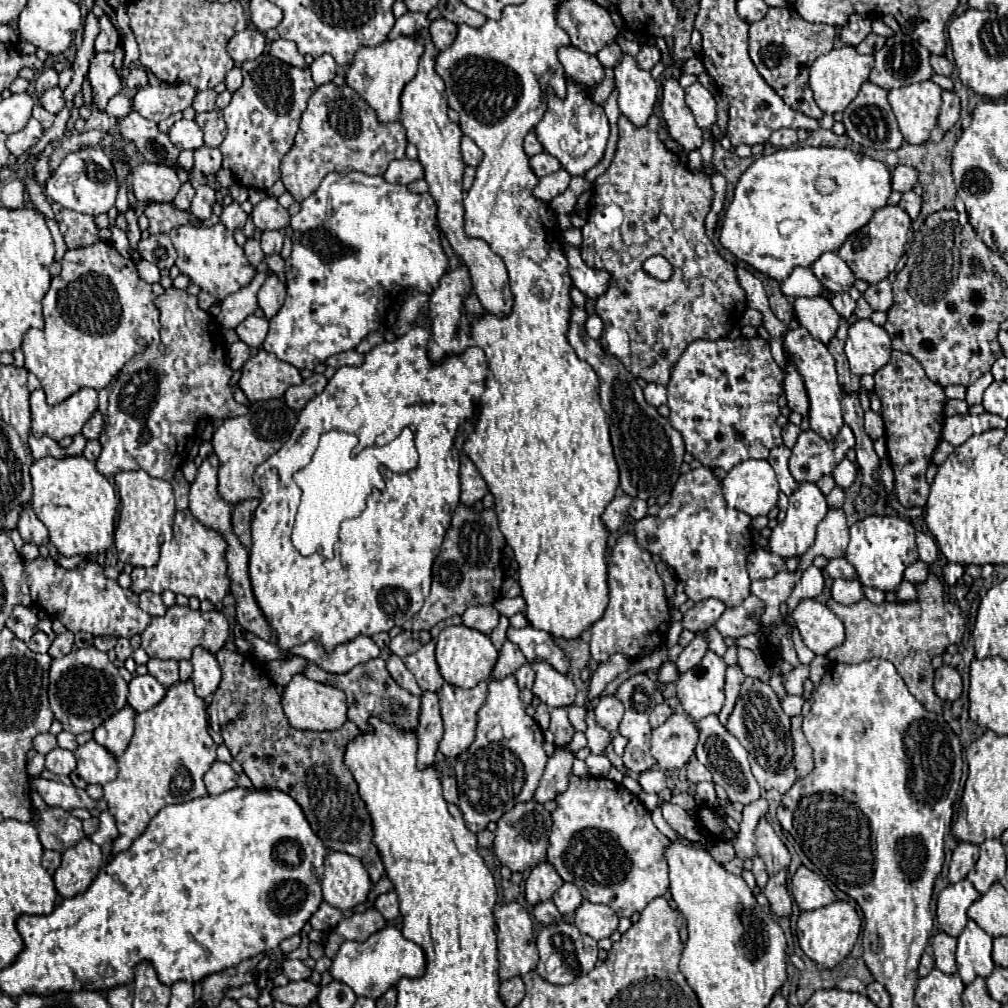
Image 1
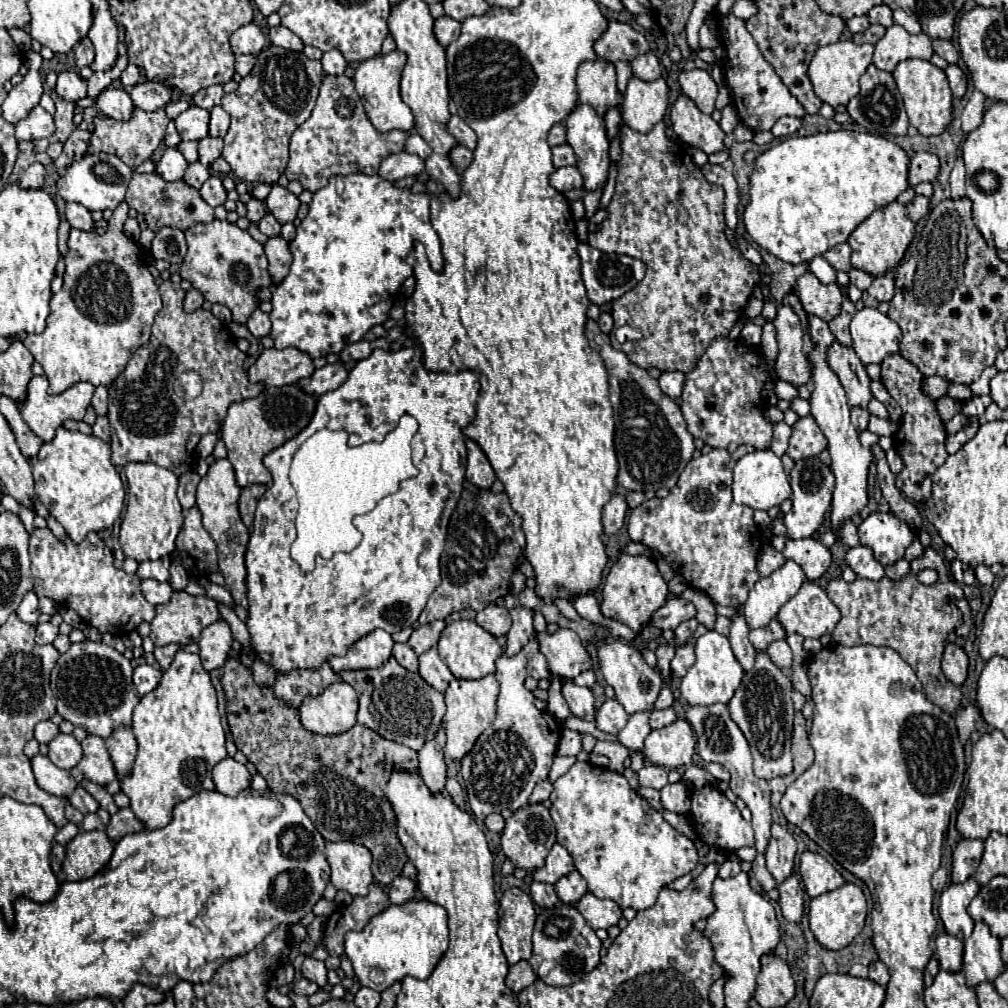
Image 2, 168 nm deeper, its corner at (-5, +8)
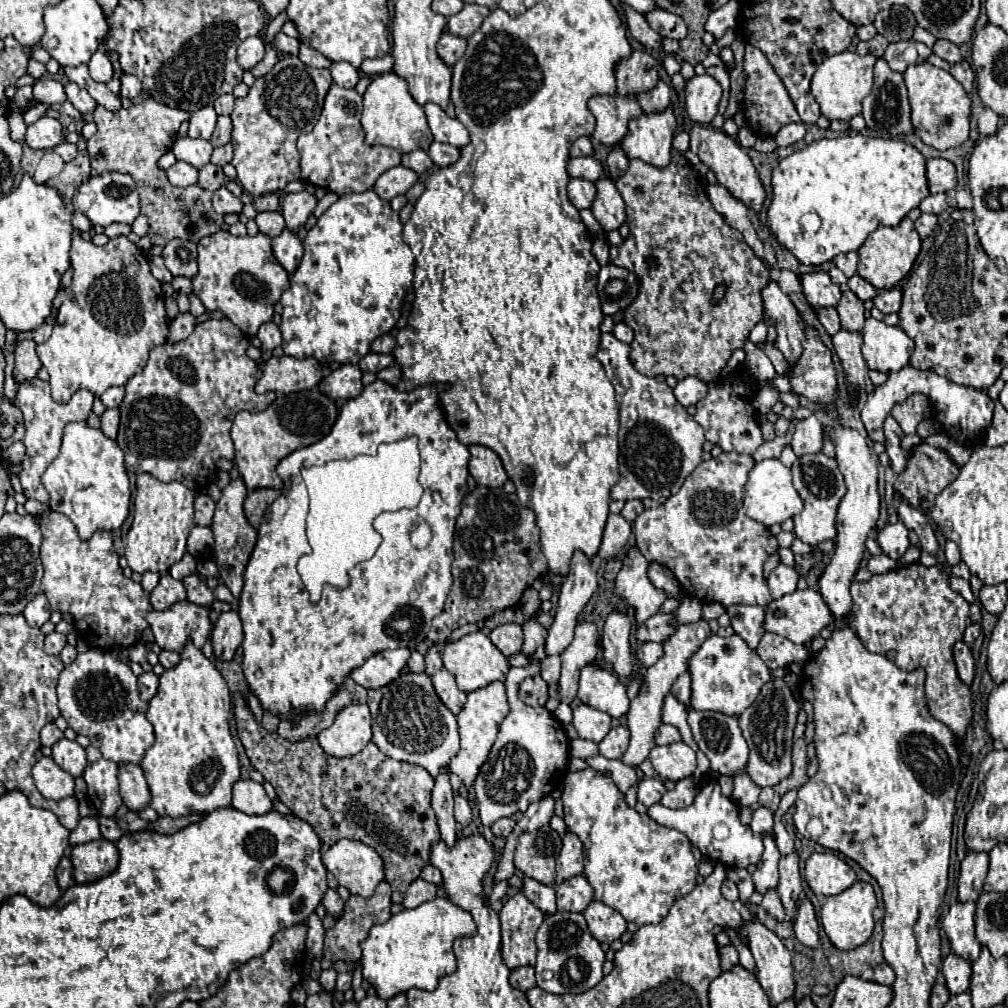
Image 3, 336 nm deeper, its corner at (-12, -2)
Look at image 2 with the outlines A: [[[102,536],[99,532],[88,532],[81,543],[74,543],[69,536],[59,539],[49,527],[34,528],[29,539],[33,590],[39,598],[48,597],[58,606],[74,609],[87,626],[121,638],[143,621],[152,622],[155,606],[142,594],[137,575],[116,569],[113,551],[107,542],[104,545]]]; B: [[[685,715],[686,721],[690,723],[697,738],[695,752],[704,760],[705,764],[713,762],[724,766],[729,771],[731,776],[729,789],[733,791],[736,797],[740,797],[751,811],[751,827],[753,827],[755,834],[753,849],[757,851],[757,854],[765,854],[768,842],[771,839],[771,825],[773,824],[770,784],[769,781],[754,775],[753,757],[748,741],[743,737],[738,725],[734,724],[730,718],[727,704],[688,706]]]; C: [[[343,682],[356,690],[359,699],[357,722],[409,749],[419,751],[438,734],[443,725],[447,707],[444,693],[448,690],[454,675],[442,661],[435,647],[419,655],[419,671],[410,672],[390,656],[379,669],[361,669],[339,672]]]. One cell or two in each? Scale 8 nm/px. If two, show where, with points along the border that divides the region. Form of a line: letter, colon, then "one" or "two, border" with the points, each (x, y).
A: one
B: one
C: two, border (416, 672), (428, 684), (443, 693)

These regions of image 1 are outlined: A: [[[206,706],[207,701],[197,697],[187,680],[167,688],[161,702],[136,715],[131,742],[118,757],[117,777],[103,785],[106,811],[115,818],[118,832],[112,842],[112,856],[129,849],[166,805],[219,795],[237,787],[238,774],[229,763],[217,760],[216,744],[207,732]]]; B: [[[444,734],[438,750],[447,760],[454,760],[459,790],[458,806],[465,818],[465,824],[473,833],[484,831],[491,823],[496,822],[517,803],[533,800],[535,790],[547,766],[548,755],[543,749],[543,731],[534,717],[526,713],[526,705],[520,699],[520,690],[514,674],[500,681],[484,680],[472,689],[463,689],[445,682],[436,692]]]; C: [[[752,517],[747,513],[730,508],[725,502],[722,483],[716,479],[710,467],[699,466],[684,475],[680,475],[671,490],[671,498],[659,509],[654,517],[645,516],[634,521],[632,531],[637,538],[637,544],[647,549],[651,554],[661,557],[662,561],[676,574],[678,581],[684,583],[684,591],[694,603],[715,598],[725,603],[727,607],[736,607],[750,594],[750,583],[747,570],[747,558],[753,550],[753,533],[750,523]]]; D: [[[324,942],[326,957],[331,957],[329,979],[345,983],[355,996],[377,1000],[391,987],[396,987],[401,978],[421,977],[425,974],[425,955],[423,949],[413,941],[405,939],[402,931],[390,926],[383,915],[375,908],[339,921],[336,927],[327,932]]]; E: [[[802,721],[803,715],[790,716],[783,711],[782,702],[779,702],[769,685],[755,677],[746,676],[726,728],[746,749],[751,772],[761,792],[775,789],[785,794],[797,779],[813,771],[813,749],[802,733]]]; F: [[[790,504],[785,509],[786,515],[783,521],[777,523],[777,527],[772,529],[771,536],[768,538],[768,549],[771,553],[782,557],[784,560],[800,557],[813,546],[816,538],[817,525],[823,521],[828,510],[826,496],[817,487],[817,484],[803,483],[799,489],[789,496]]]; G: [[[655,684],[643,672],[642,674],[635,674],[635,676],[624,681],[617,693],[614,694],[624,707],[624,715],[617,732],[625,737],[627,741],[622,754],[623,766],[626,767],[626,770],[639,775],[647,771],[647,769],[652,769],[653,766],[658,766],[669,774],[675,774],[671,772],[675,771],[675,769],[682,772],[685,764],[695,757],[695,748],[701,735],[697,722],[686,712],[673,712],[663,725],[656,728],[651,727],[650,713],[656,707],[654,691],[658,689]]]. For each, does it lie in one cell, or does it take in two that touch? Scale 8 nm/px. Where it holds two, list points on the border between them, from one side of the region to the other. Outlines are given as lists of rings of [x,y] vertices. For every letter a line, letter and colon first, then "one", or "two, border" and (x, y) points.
A: two, border (216, 759), (203, 775), (203, 784), (208, 793)
B: two, border (488, 680), (486, 697), (476, 712), (474, 738), (454, 760)
C: one
D: two, border (388, 925), (373, 932), (362, 941), (345, 940), (331, 957)
E: two, border (790, 716), (789, 729), (793, 747), (792, 762), (796, 774), (800, 777)
F: one
G: two, border (652, 728), (649, 748), (656, 765)

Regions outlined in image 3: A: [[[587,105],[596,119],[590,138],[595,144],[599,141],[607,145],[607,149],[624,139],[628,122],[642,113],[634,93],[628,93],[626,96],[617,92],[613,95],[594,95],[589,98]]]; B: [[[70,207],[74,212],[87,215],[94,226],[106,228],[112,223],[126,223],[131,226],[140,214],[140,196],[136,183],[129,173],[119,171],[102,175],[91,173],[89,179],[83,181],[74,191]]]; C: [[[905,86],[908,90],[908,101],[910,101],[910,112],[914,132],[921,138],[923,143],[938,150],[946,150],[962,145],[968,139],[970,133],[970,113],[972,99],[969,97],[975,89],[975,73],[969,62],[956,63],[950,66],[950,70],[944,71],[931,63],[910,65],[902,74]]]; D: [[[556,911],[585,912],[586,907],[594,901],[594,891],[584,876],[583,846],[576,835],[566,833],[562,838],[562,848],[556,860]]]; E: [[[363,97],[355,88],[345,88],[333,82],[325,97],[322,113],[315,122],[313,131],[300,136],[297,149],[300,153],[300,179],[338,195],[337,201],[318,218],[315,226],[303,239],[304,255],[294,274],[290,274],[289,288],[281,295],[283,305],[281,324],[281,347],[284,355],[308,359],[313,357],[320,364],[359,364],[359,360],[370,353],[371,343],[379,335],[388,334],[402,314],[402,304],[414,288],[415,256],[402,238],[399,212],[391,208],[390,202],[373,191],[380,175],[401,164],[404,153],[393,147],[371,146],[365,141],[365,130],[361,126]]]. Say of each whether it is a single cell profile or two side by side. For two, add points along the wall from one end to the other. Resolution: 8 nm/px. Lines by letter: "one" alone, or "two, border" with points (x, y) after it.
A: one
B: one
C: two, border (948, 71), (958, 83), (968, 95)
D: two, border (583, 874), (576, 874), (554, 886)
E: two, border (372, 189), (368, 188), (361, 192), (351, 192), (338, 196)

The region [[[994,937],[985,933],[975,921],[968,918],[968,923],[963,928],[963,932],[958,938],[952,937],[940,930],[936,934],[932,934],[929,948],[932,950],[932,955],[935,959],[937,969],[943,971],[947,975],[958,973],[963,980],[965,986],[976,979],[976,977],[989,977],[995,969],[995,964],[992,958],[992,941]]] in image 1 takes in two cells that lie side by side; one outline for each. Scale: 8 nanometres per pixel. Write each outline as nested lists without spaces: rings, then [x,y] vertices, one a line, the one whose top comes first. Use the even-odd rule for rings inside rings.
[[[968,918],[963,932],[958,936],[956,947],[958,975],[965,986],[976,977],[989,977],[995,969],[992,958],[993,939],[975,921]]]
[[[940,930],[936,934],[932,934],[929,948],[932,950],[932,955],[935,959],[937,969],[943,971],[947,975],[958,973],[956,963],[956,947],[958,938],[952,937]]]

